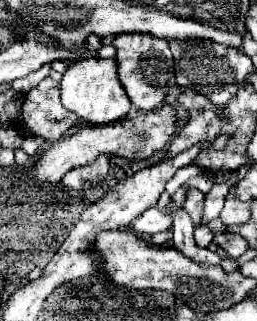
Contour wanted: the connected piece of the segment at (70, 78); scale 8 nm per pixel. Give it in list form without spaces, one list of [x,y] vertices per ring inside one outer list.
[[[90,58],[78,60],[62,76],[60,90],[62,90],[62,104],[74,112],[78,118],[90,124],[110,124],[128,116],[132,104],[124,86],[118,80],[118,60],[116,58]]]

